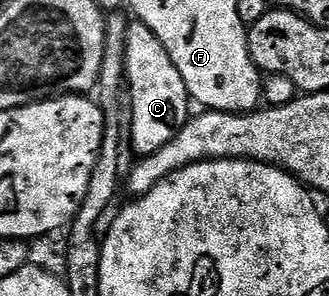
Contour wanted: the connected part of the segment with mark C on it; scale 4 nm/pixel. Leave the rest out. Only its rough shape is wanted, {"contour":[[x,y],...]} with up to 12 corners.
{"contour":[[138,20],[125,36],[131,146],[165,148],[193,102],[165,44]]}

